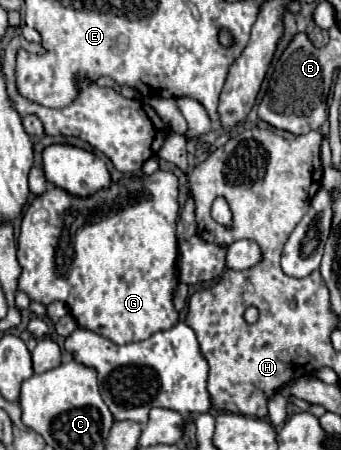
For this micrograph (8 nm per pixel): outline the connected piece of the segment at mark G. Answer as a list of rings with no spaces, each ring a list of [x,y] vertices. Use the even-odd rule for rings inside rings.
[[[157,170],[151,176],[147,174],[139,174],[139,176],[129,176],[125,180],[127,184],[121,182],[113,182],[109,188],[101,188],[97,190],[93,196],[89,198],[81,198],[81,196],[73,196],[57,186],[47,186],[47,190],[37,196],[27,212],[23,214],[23,222],[21,222],[21,232],[19,232],[19,240],[17,240],[17,262],[21,266],[21,276],[19,276],[19,290],[23,290],[31,300],[41,302],[41,304],[51,304],[51,302],[63,302],[69,308],[69,314],[75,318],[79,328],[97,332],[105,338],[109,338],[115,344],[129,344],[129,342],[139,342],[149,338],[151,334],[159,332],[159,330],[167,330],[173,324],[179,322],[179,312],[173,308],[173,290],[177,288],[177,238],[175,238],[175,222],[177,222],[177,214],[179,214],[179,204],[177,204],[177,194],[179,194],[179,184],[177,184],[177,176],[171,172],[163,172]]]

